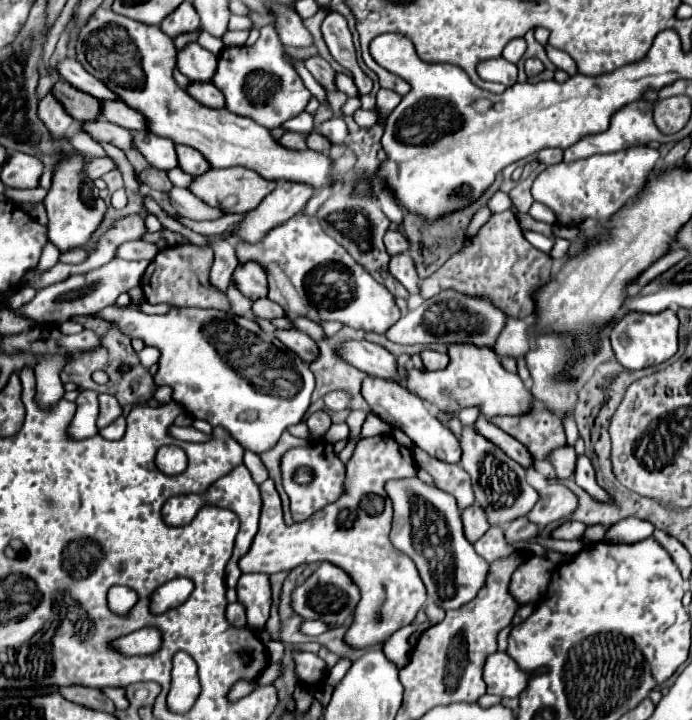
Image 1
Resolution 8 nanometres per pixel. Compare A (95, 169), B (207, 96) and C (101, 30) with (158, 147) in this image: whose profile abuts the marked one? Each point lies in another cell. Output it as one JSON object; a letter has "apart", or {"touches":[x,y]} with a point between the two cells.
{"A":"apart","B":"apart","C":{"touches":[162,136]}}

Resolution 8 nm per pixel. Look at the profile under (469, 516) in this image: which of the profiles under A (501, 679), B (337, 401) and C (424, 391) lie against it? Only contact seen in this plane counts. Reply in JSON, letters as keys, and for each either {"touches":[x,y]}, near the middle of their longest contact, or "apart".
{"A":"apart","B":"apart","C":"apart"}

